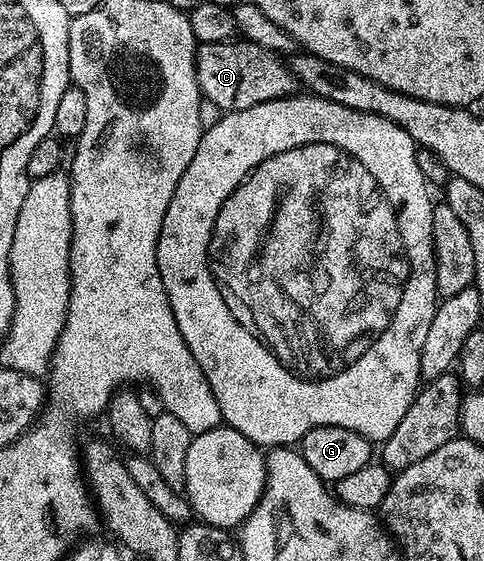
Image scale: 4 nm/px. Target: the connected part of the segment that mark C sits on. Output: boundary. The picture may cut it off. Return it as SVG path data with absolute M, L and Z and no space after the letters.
M247 41L199 44L196 52L196 80L201 96L214 101L222 113L250 109L259 103L284 99L298 87L291 66L281 56Z

